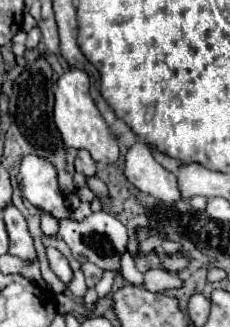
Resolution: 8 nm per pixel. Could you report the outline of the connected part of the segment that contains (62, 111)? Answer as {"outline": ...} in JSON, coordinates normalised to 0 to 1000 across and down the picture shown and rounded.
{"outline":[[[291,214],[239,257],[239,336],[230,336],[239,385],[265,404],[283,446],[370,453],[404,477],[413,495],[500,502],[517,489],[517,446],[500,416],[474,404],[474,385],[439,343],[422,336],[396,287],[387,287],[387,232],[370,214]]]}

